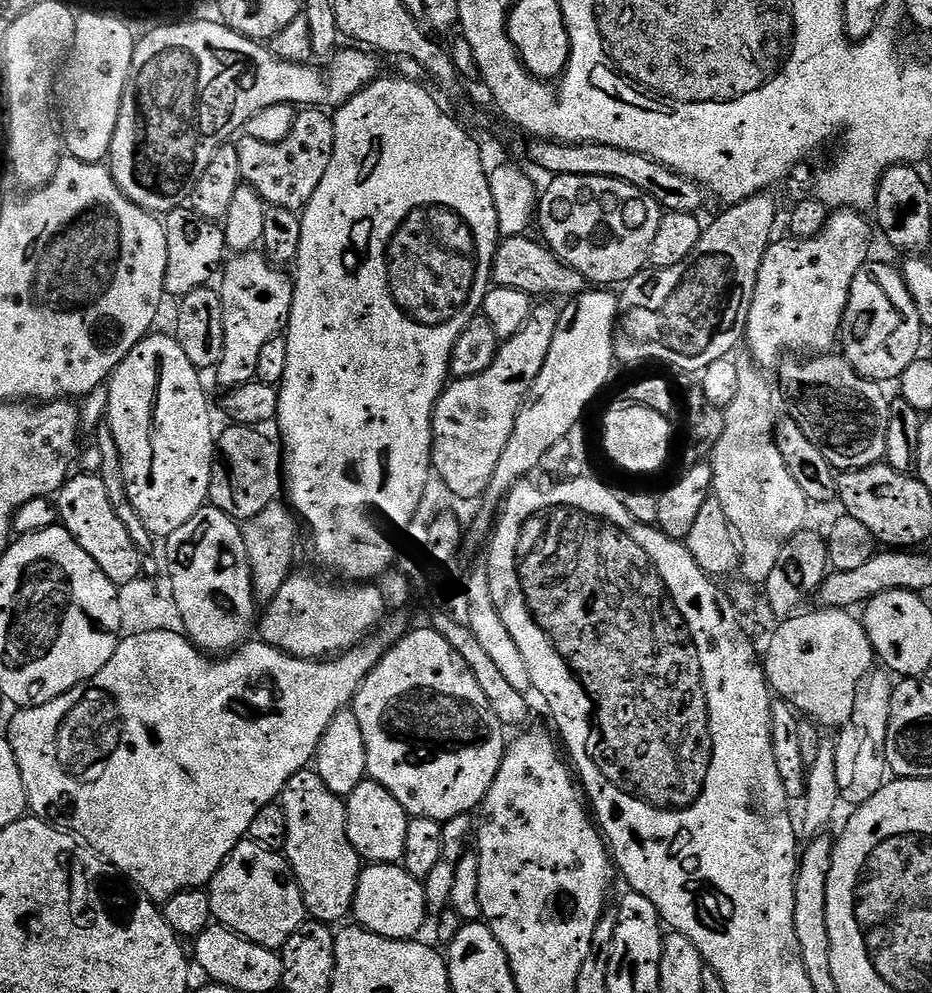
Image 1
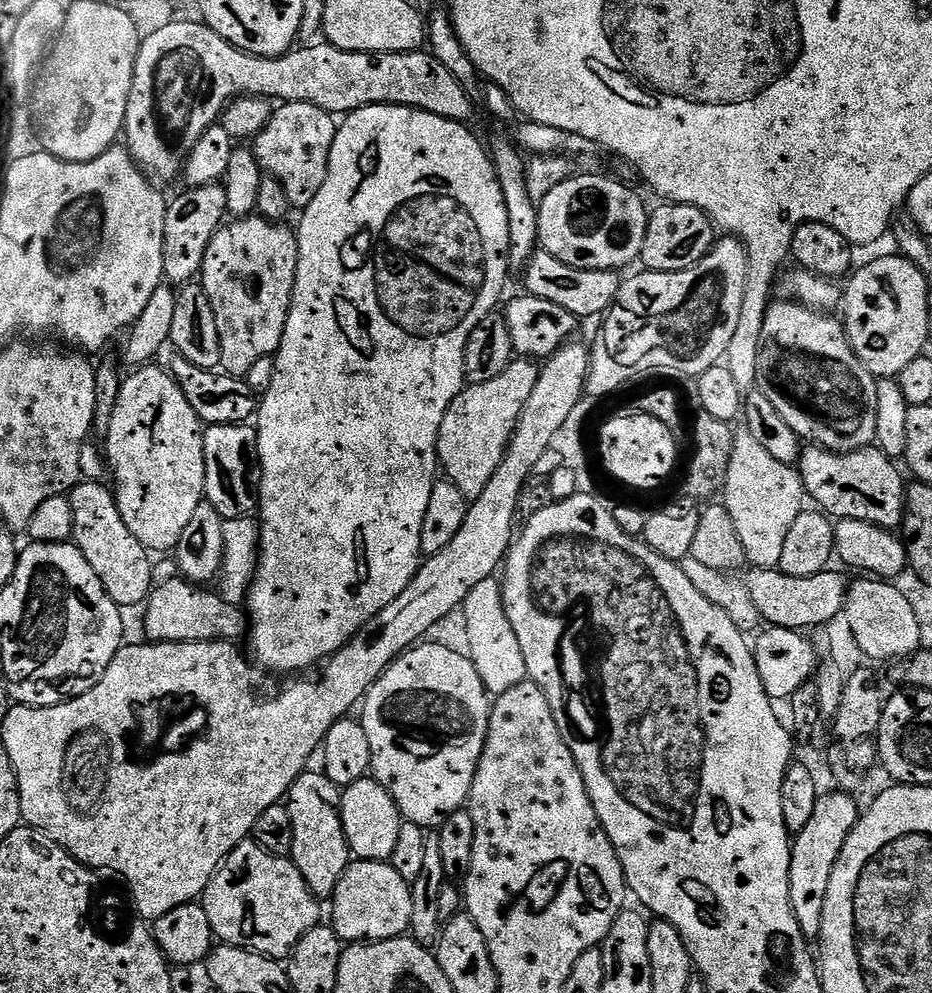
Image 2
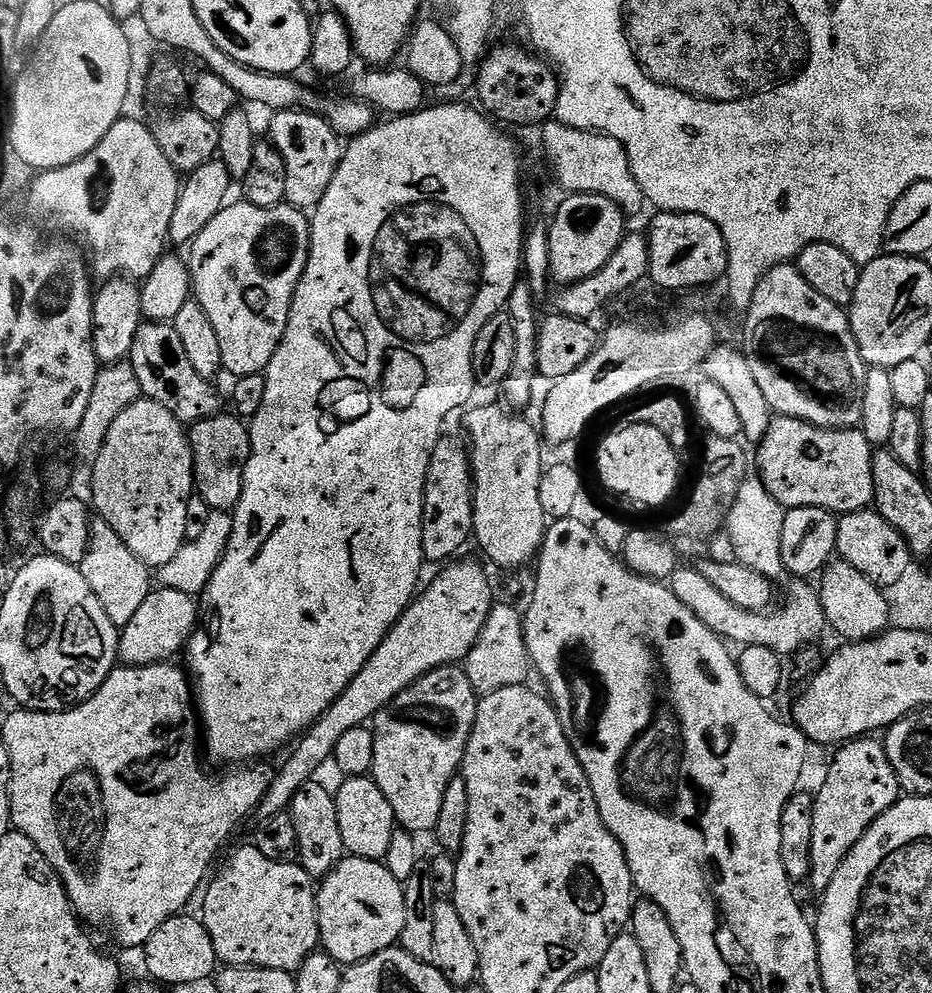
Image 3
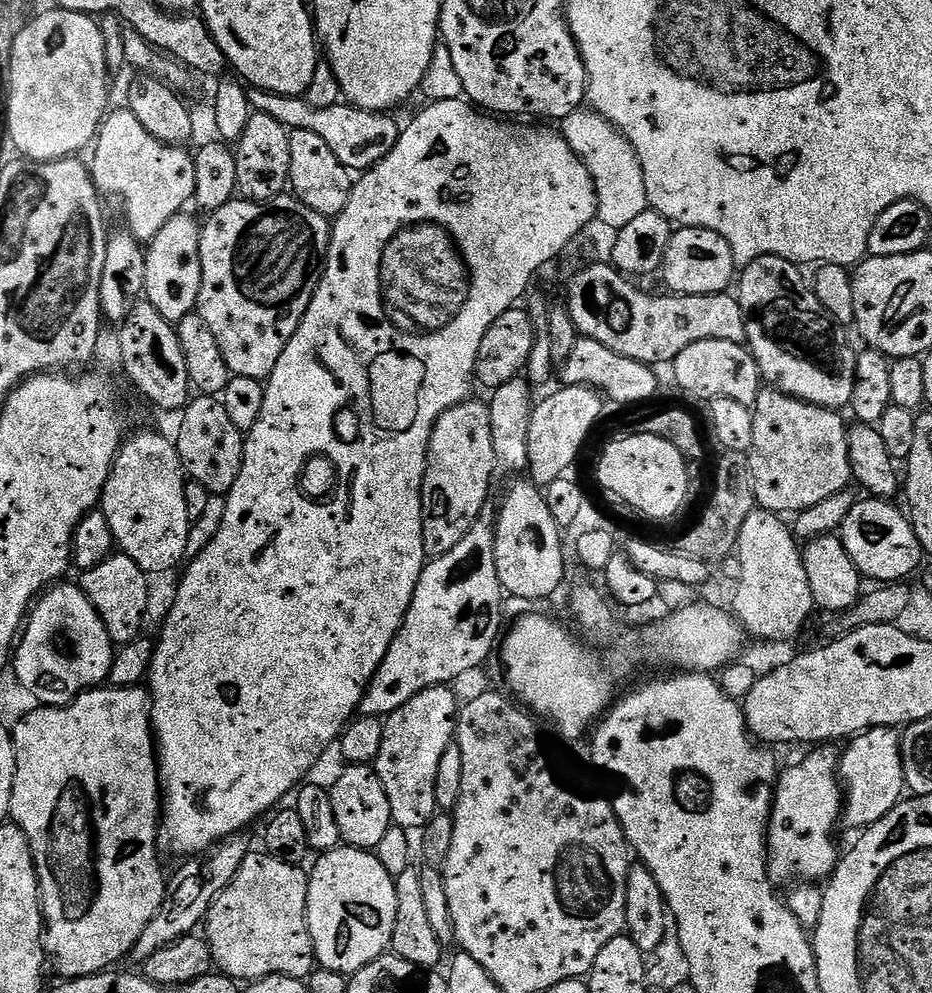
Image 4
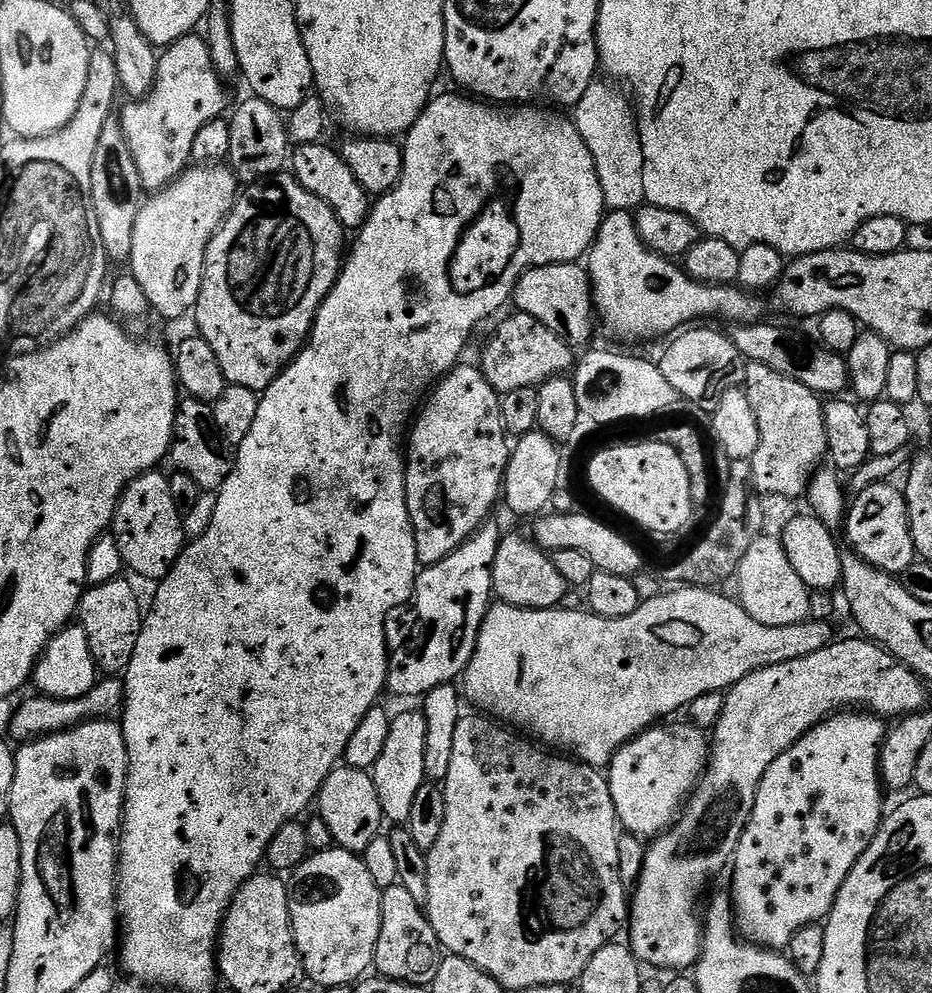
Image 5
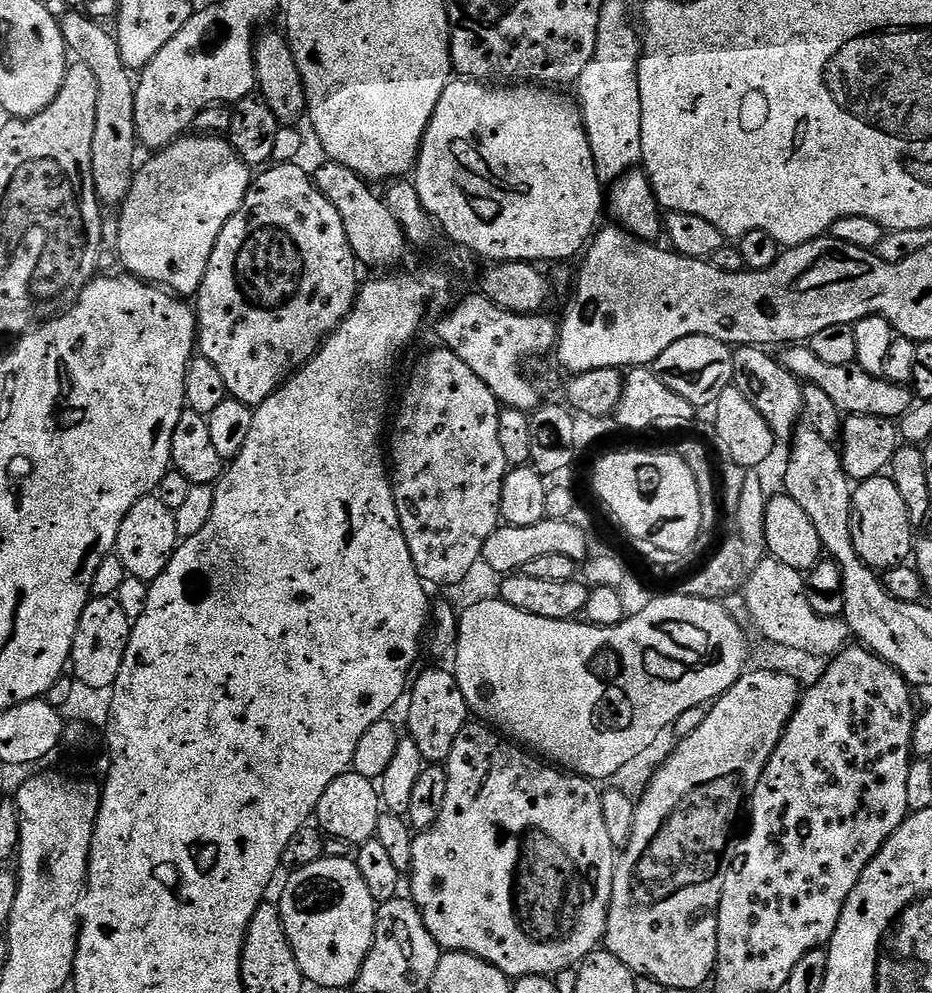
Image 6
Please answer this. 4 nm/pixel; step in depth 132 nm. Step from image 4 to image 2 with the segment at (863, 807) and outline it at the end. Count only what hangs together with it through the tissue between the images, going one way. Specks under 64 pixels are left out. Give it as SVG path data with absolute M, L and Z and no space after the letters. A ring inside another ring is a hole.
M832 790L832 793L821 795L818 806L814 806L814 815L800 832L795 833L791 841L792 857L790 858L790 906L798 926L809 942L815 941L822 930L822 906L826 906L826 890L830 890L830 874L834 874L834 862L850 838L862 811L856 805L857 797L847 792Z

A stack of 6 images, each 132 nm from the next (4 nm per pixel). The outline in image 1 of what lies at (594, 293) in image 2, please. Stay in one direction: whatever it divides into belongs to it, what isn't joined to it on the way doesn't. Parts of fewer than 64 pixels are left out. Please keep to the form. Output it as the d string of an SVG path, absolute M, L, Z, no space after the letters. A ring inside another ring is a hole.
M531 235L510 236L501 239L496 246L492 263L492 284L497 288L522 290L533 298L571 298L585 291L586 281L577 270L566 265L539 239L531 240Z

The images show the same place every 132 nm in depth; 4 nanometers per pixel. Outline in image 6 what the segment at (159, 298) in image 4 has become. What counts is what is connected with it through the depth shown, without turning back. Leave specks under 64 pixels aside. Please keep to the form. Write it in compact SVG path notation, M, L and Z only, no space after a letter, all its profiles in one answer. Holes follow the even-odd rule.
M185 134L153 156L156 156L153 160L139 165L129 194L118 212L121 224L119 260L124 264L125 273L163 286L181 297L192 298L199 293L202 278L206 278L218 234L222 234L228 219L242 206L252 186L254 172L242 162L227 139L216 134Z

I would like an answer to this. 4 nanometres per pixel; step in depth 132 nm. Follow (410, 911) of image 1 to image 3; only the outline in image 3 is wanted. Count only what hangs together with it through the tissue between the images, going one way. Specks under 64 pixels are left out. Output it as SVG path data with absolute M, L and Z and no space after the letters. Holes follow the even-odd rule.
M348 856L340 861L340 865L329 876L323 877L316 893L316 909L323 951L331 955L341 966L360 964L374 954L393 947L399 941L402 925L406 923L404 885L394 878L394 874L390 874L383 862Z

